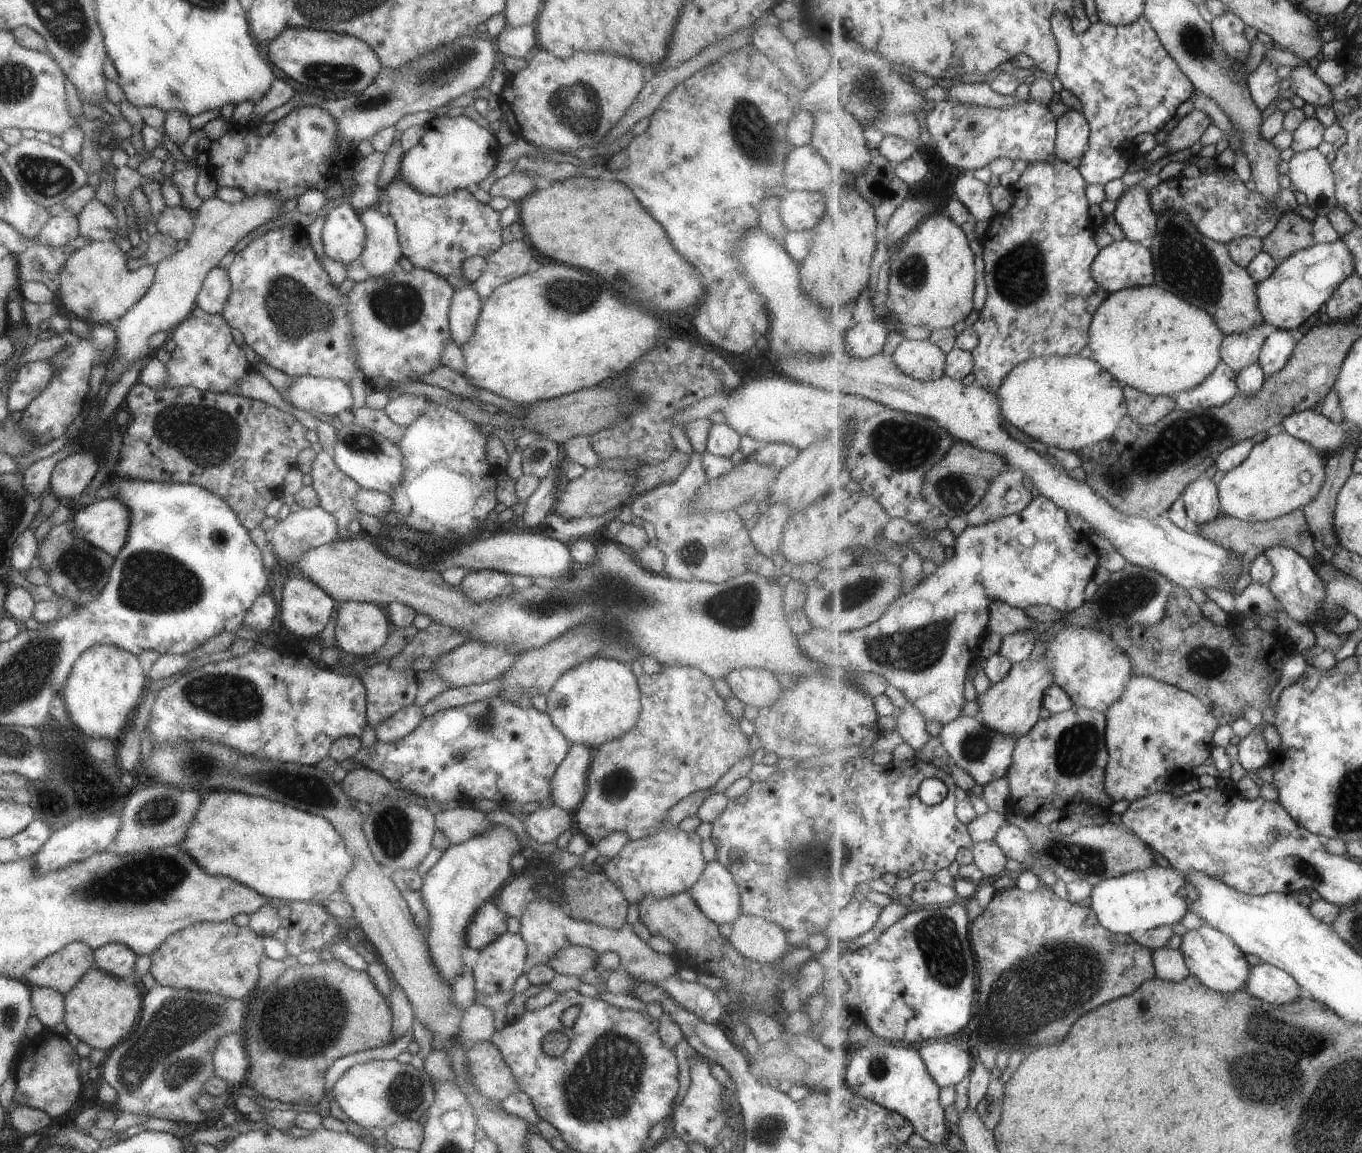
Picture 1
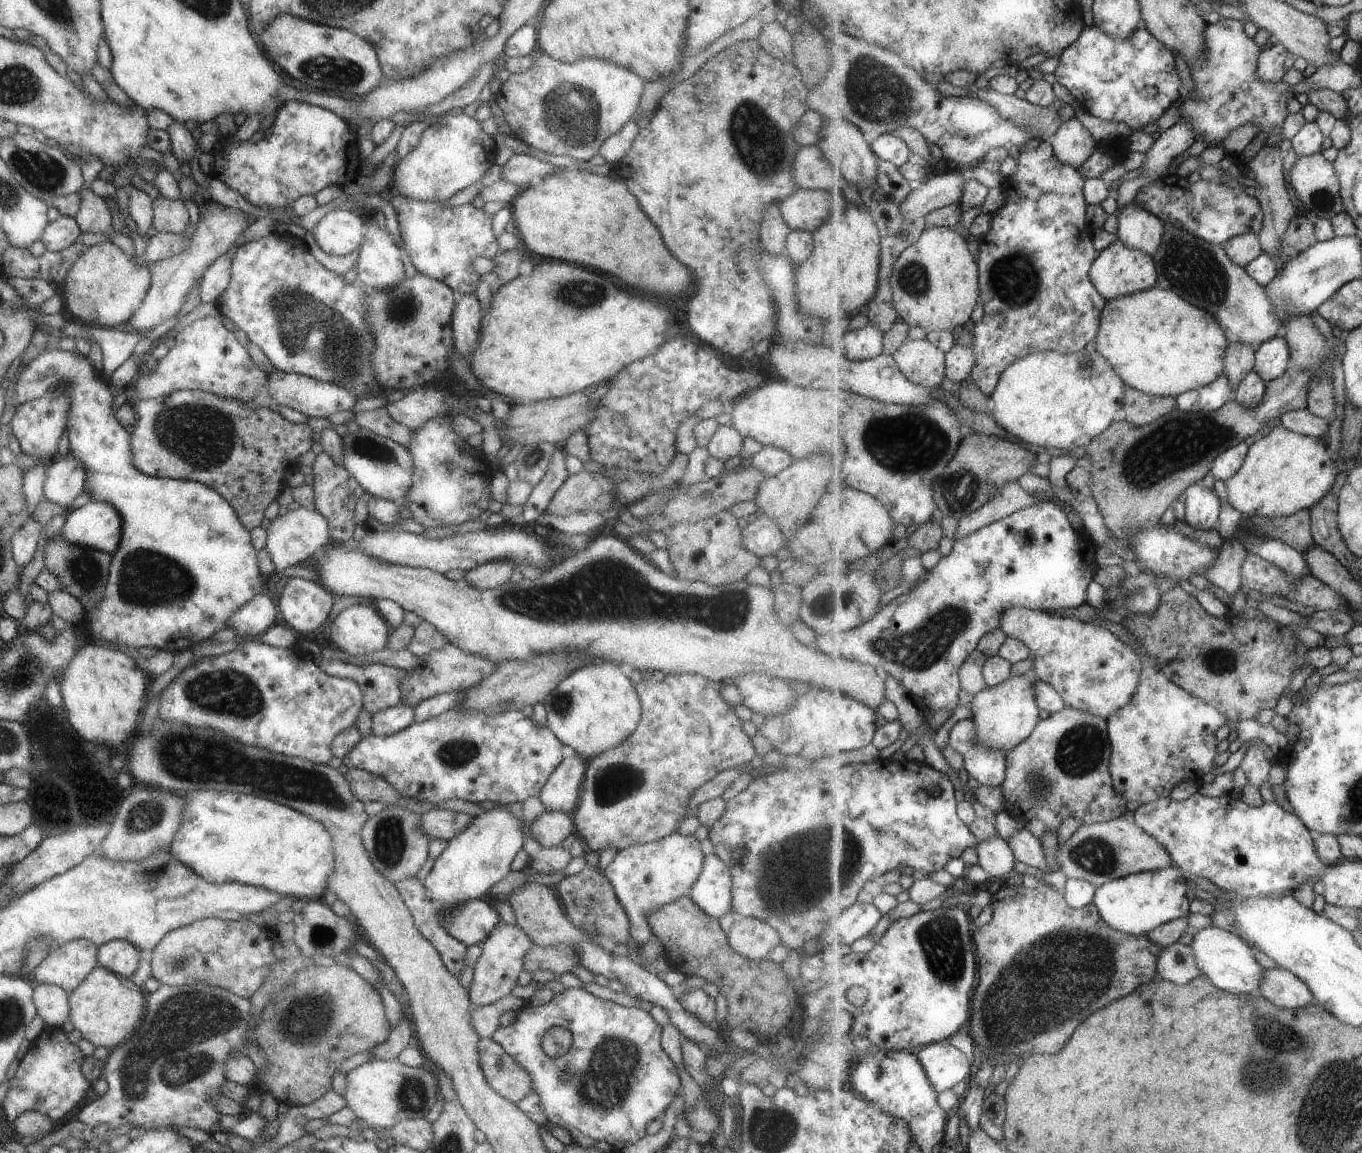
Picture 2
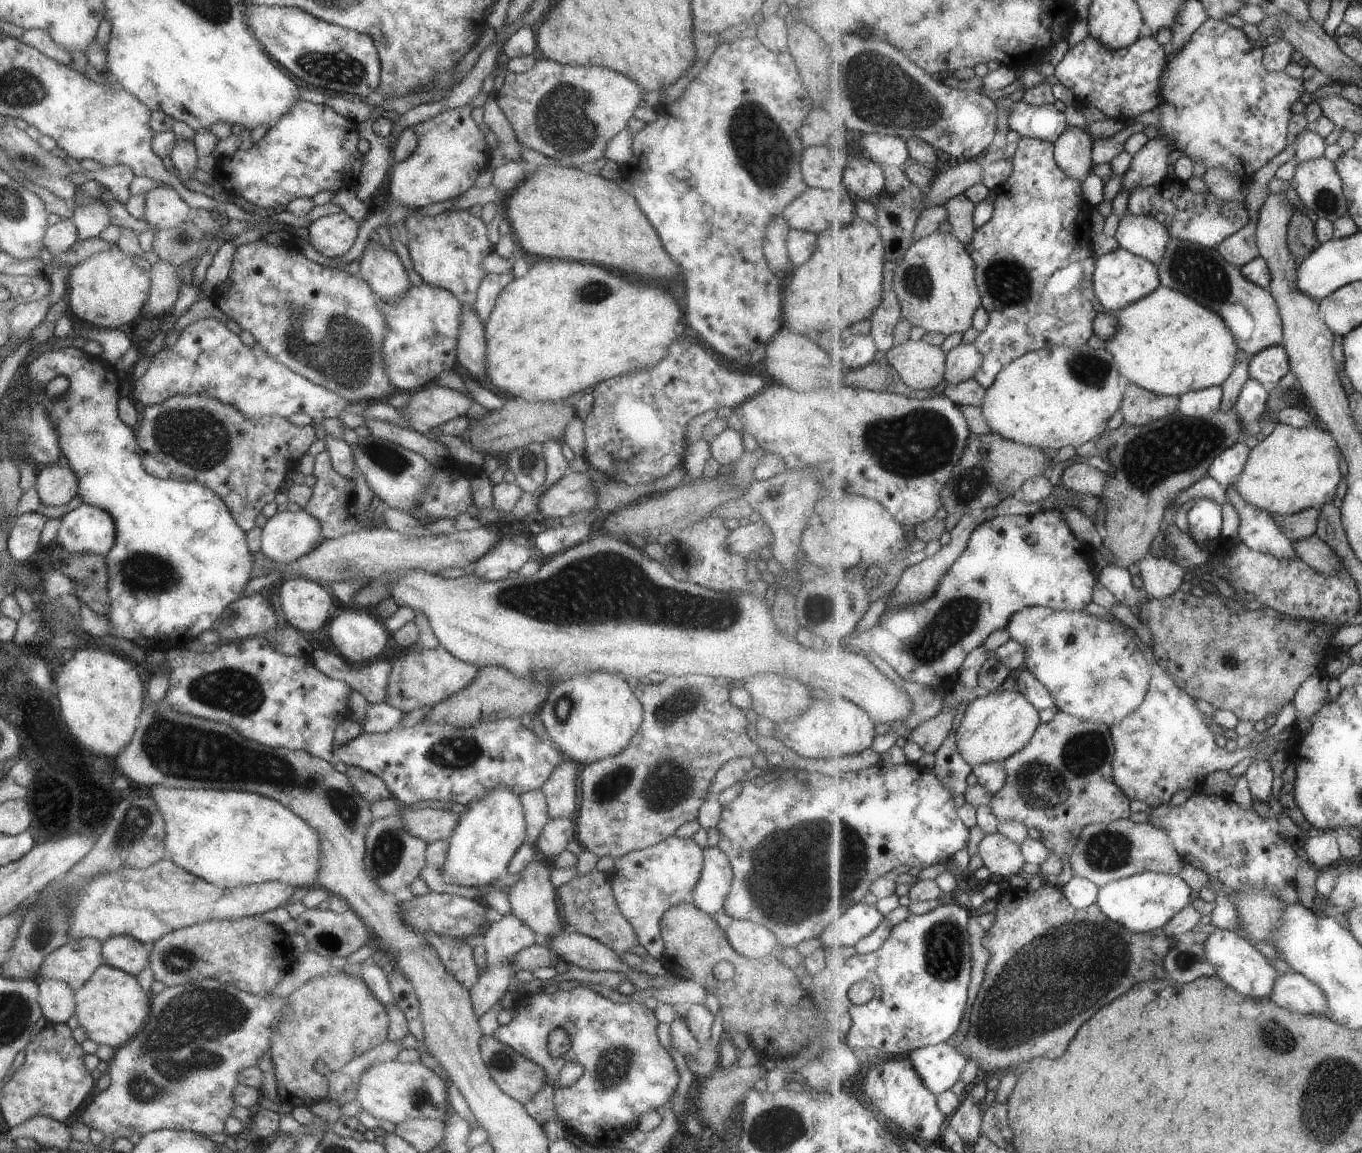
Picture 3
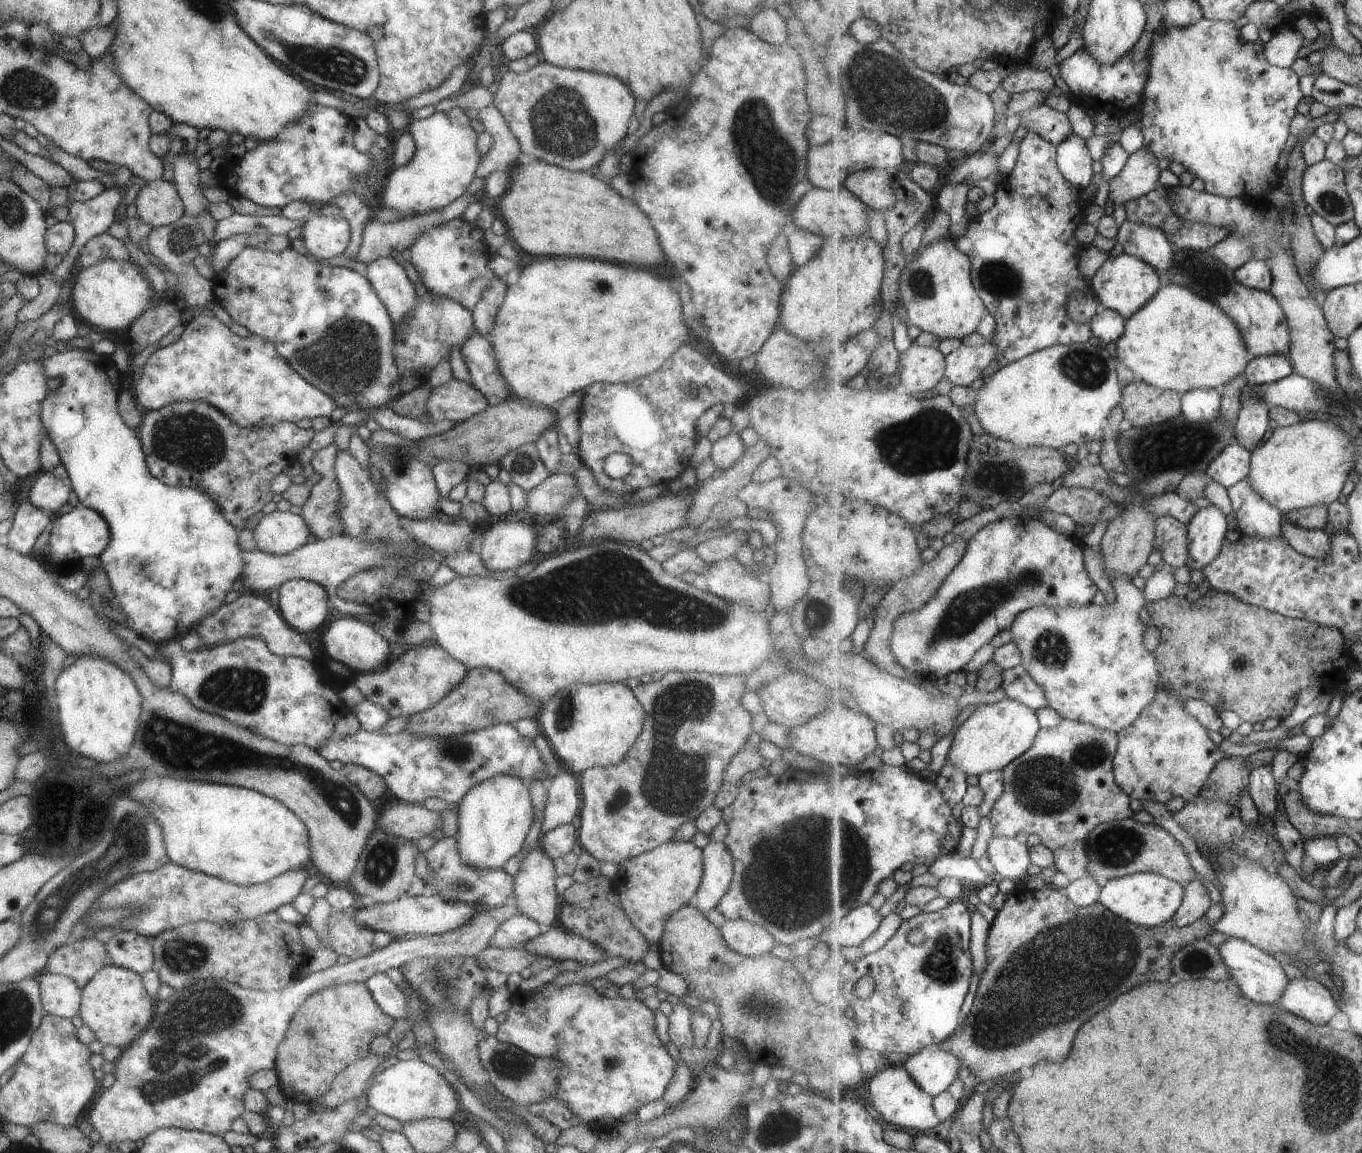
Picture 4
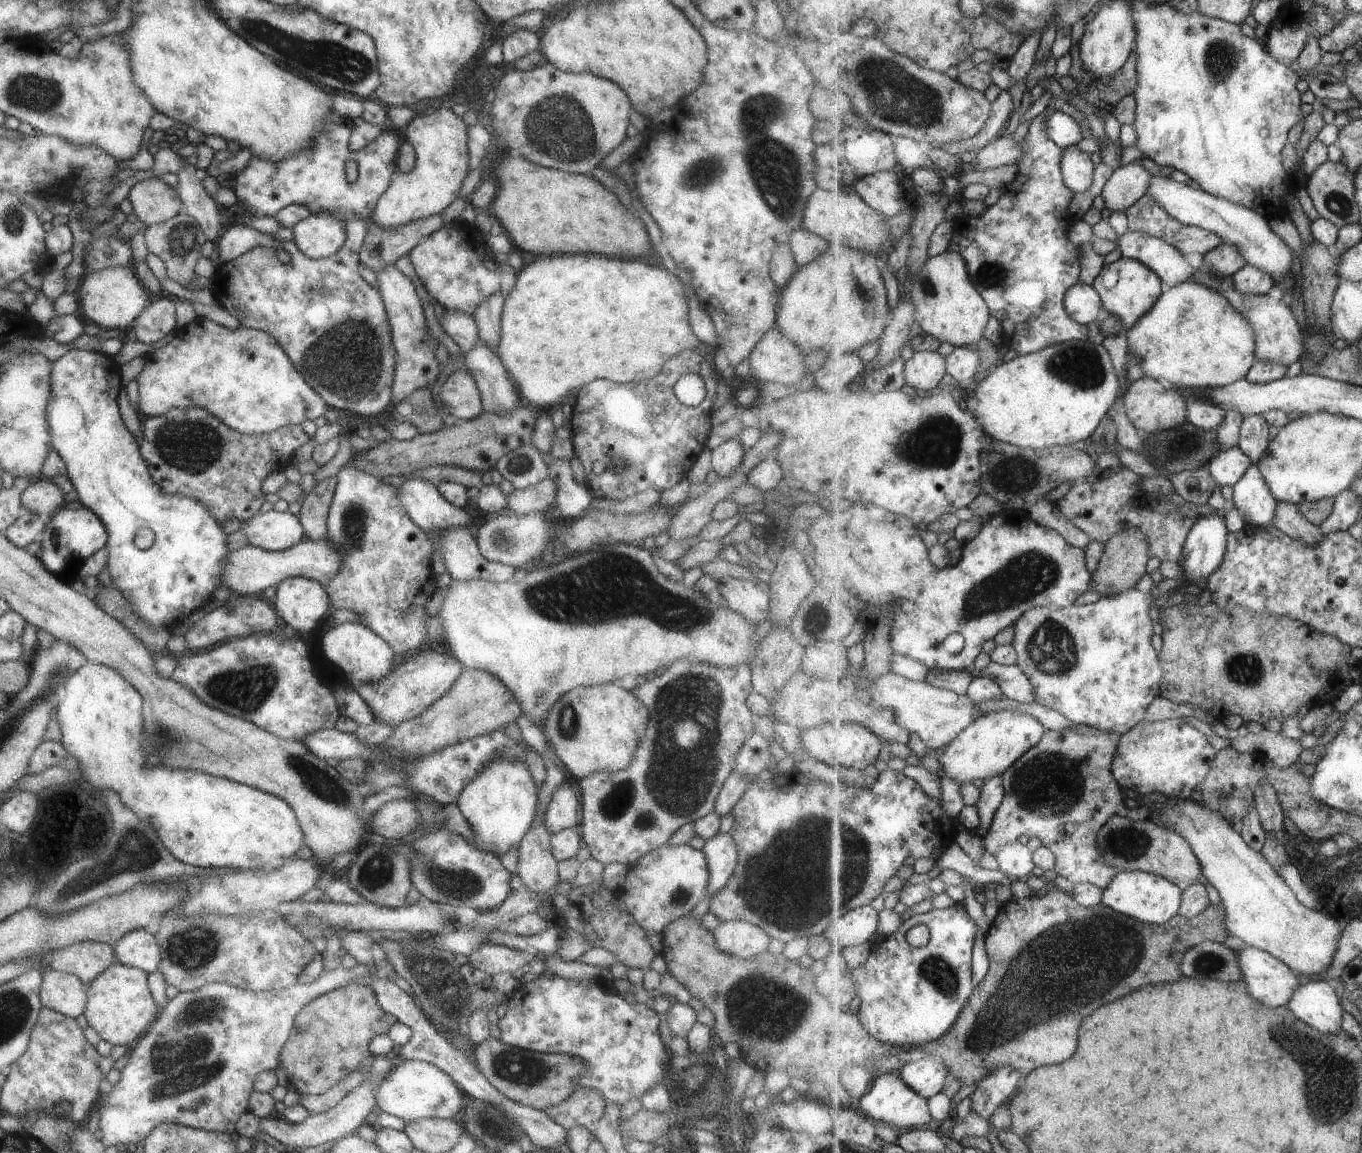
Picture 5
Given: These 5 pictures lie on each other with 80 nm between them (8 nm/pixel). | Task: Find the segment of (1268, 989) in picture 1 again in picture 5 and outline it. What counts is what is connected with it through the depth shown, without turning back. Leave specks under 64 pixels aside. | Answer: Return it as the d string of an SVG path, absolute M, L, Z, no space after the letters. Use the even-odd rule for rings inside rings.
M1309 981L1301 985L1288 1006L1297 1018L1325 1035L1340 1035L1343 1006L1335 987L1327 981Z

